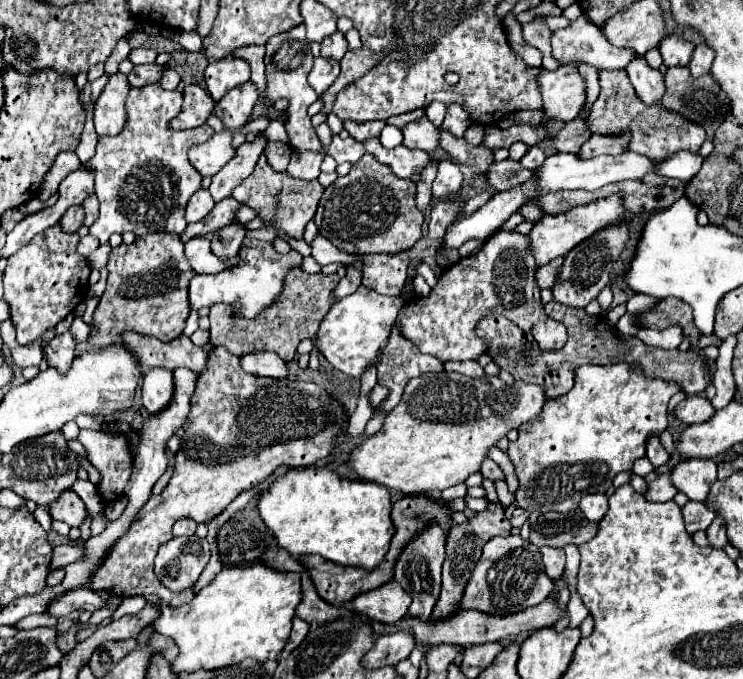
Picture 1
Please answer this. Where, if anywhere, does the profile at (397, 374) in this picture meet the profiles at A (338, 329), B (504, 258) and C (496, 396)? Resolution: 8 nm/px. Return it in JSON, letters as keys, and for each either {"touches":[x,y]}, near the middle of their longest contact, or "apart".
{"A":{"touches":[385,343]},"B":{"touches":[417,345]},"C":{"touches":[411,379]}}

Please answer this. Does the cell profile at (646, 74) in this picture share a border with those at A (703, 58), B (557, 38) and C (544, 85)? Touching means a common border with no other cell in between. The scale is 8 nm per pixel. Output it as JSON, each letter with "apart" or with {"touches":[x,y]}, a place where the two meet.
{"A":"apart","B":{"touches":[629,61]},"C":"apart"}

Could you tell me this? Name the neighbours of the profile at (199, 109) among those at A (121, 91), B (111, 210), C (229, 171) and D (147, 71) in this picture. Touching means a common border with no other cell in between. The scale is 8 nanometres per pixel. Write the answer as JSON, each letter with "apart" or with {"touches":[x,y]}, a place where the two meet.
{"A":"apart","B":{"touches":[178,113]},"C":"apart","D":"apart"}

